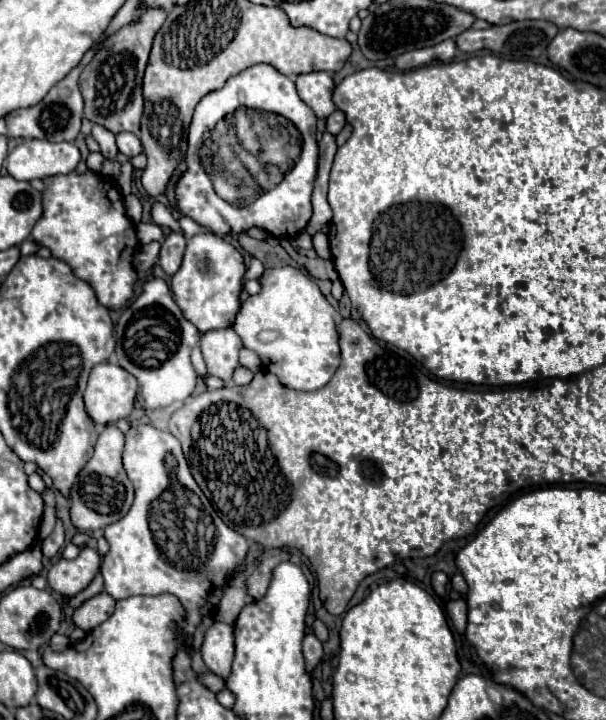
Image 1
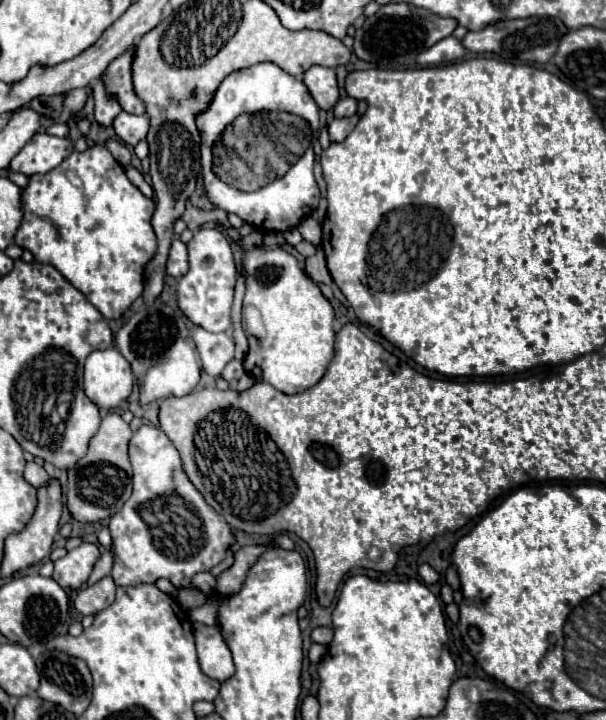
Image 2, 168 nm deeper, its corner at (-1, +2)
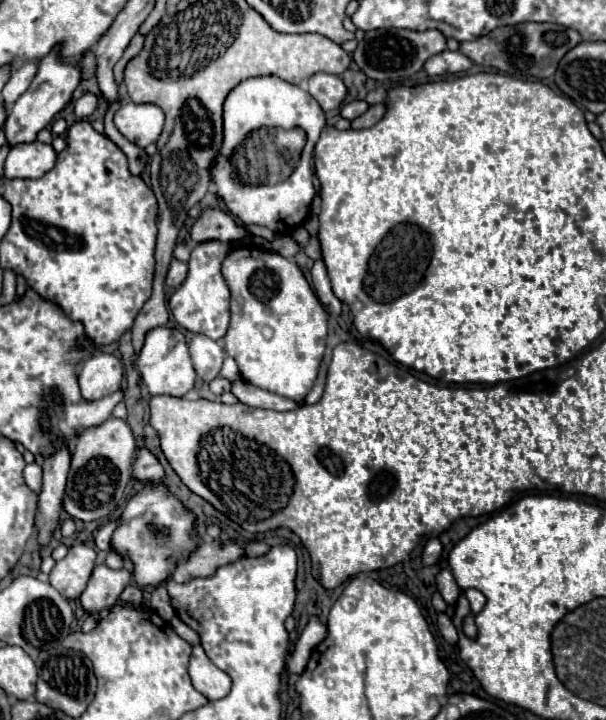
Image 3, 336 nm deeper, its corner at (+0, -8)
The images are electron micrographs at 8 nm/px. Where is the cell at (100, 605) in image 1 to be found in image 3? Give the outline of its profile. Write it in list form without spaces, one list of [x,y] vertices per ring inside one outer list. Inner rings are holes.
[[[96,565],[92,571],[92,577],[88,581],[88,587],[80,595],[80,603],[84,611],[96,613],[102,609],[108,609],[116,603],[124,587],[130,583],[132,575],[128,569],[108,569],[106,565]]]

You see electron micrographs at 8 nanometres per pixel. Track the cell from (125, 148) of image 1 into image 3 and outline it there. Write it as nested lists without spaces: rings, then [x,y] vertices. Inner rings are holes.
[[[126,101],[114,113],[114,123],[126,139],[158,139],[164,125],[164,113],[150,103],[136,105]]]

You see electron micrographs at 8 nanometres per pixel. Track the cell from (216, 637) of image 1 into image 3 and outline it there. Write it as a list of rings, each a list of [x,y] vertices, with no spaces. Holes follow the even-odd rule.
[[[202,645],[194,647],[188,673],[190,673],[192,685],[210,701],[226,697],[232,689],[232,679],[208,659]]]

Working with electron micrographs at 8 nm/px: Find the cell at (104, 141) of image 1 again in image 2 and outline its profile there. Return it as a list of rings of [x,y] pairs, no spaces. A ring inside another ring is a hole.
[[[97,79],[95,87],[93,87],[93,99],[95,99],[95,119],[101,125],[111,127],[117,113],[121,113],[121,103],[117,101],[115,93],[109,93],[103,79]]]

